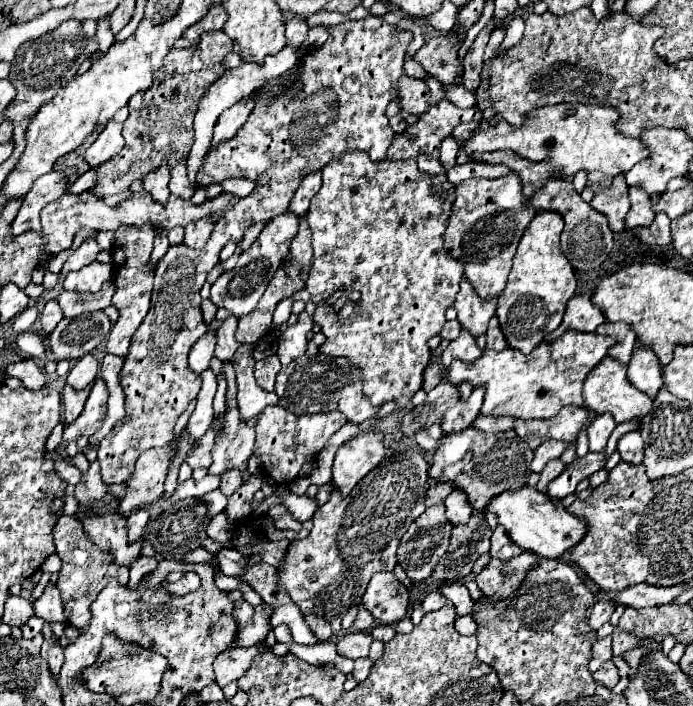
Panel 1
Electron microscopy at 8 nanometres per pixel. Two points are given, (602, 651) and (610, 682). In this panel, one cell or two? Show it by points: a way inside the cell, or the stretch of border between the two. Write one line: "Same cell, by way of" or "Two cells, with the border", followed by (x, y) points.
Two cells, with the border (593, 674), (596, 673), (599, 669), (601, 669), (601, 667), (607, 661), (611, 660)

